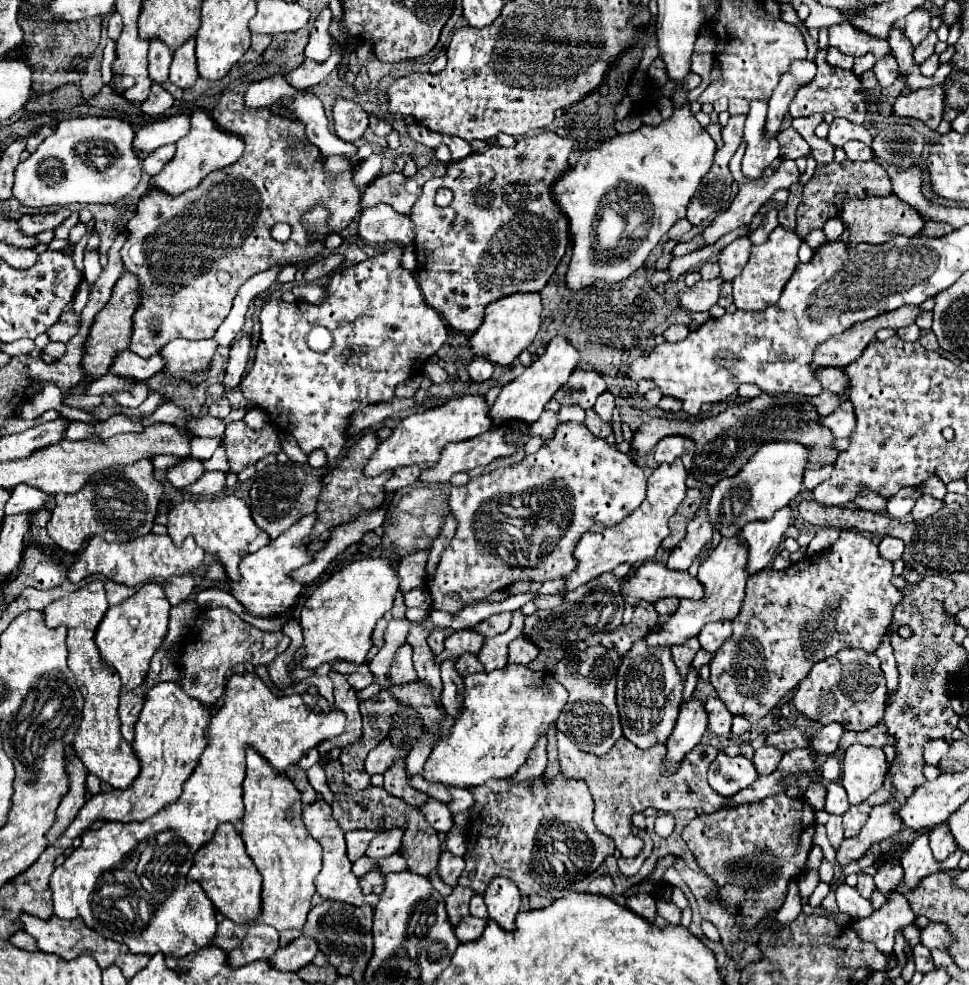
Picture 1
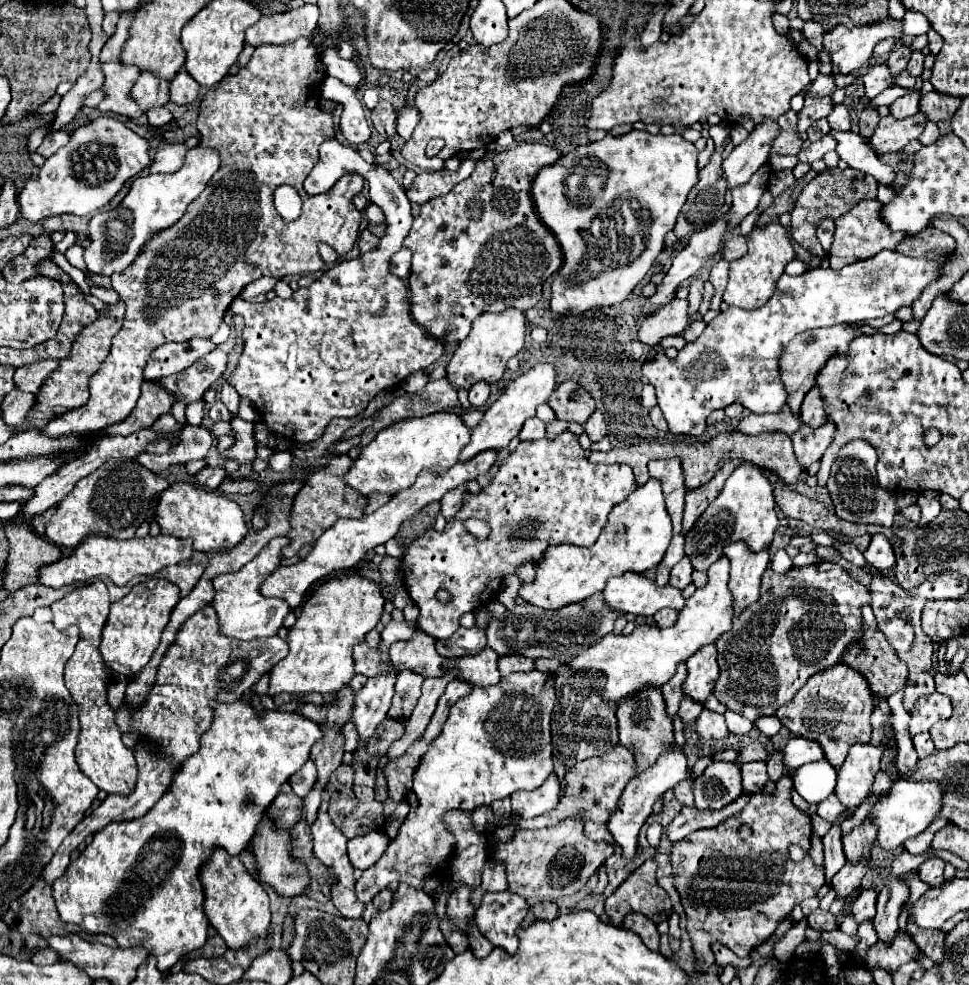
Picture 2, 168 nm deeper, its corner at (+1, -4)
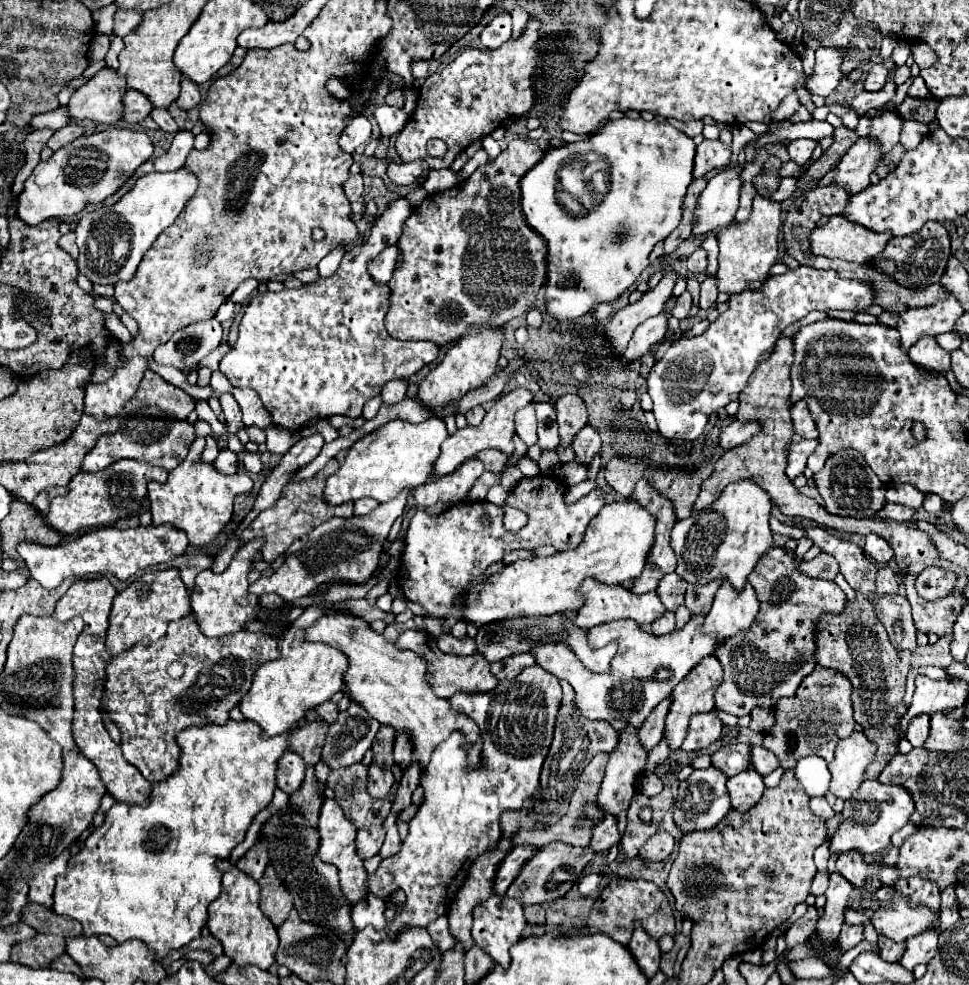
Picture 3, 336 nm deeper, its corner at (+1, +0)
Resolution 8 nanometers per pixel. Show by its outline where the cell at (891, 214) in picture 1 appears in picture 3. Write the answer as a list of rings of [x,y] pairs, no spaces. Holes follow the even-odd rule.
[[[833,215],[825,225],[813,229],[809,249],[813,255],[865,263],[873,255],[881,253],[891,237],[891,233],[875,233],[841,215]]]

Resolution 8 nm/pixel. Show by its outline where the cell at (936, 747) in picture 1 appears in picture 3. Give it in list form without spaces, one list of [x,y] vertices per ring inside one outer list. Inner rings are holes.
[[[921,713],[921,717],[913,717],[913,721],[909,721],[909,729],[905,733],[905,739],[913,747],[923,747],[927,735],[929,735],[929,715]]]

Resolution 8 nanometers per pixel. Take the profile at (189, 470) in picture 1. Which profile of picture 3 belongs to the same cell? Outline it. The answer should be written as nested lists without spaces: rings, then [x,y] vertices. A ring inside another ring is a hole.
[[[225,449],[225,451],[219,453],[219,457],[217,457],[217,461],[213,465],[217,469],[221,469],[221,473],[233,475],[233,473],[237,473],[237,463],[239,463],[239,455],[229,451],[229,449]]]

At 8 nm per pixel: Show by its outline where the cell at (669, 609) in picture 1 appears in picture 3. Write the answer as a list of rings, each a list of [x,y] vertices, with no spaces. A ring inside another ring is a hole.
[[[665,613],[665,615],[659,617],[657,621],[653,621],[653,625],[651,625],[651,633],[653,633],[655,637],[673,633],[673,629],[675,629],[675,613]]]

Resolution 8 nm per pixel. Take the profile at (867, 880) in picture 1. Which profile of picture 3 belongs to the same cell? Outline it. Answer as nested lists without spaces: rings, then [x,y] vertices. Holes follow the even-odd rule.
[[[843,925],[841,939],[839,939],[841,953],[849,951],[851,947],[855,947],[861,939],[863,939],[863,927],[861,925]]]

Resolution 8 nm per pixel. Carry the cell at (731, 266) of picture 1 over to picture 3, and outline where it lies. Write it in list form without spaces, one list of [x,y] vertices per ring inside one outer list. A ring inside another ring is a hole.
[[[705,279],[701,283],[701,297],[699,297],[699,309],[711,309],[717,301],[717,283],[715,279]]]

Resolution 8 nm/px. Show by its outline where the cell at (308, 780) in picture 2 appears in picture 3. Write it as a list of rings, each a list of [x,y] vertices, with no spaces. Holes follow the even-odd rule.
[[[283,753],[283,757],[277,761],[277,787],[281,791],[285,791],[287,795],[295,793],[305,777],[305,763],[301,761],[301,757],[297,753]]]

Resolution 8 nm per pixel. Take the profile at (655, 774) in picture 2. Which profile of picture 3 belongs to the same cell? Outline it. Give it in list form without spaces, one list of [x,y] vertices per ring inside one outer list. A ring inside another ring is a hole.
[[[605,815],[605,821],[601,821],[593,829],[593,837],[589,841],[589,847],[595,853],[603,853],[603,851],[609,851],[613,845],[617,845],[619,839],[621,839],[621,835],[617,831],[617,817]]]

